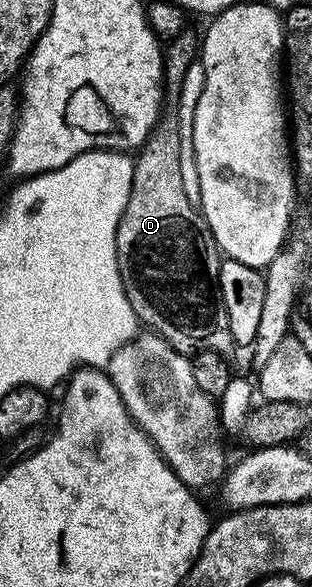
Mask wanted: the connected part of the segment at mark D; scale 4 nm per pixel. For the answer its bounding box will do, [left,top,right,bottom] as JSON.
[115,29,233,357]

